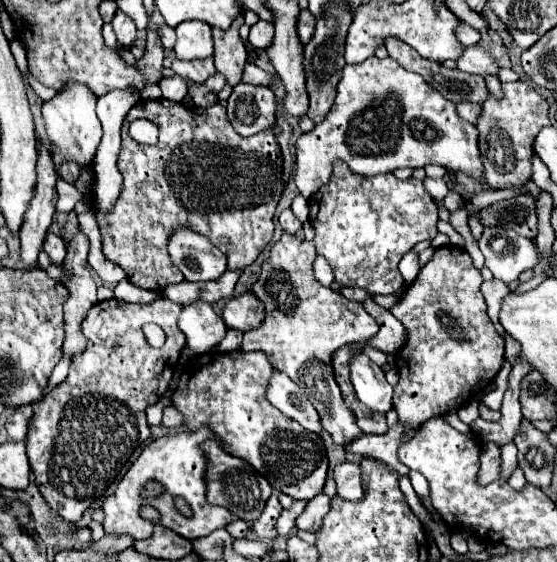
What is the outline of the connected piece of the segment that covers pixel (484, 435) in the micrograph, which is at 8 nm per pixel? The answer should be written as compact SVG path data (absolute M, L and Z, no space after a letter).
M519 357L517 363L513 365L511 375L509 375L509 389L507 389L505 399L503 399L501 419L495 423L487 423L483 419L473 421L469 427L477 437L481 437L483 441L493 441L499 447L503 447L515 439L515 435L521 427L521 419L523 419L521 405L519 405L519 391L521 391L519 383L529 371L531 371L529 363L523 357Z

